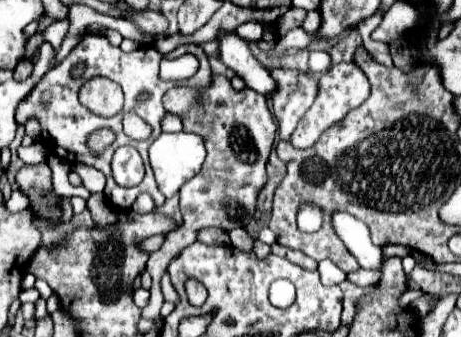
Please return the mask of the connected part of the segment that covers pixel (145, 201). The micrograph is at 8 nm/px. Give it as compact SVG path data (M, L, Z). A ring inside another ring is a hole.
M139 194L137 200L135 200L135 204L133 204L133 210L135 210L137 214L153 212L153 210L155 210L155 202L153 202L153 198L151 198L149 194Z

